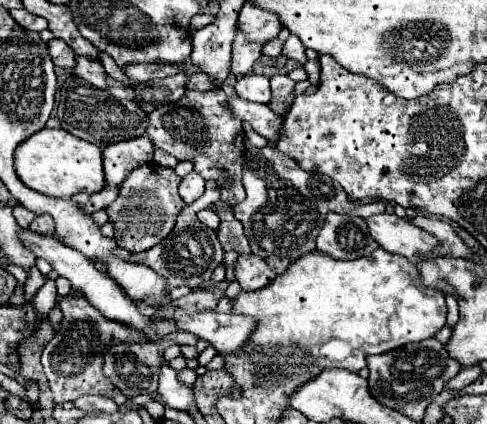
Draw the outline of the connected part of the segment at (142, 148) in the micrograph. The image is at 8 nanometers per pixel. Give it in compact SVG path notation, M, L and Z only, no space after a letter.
M137 137L131 141L121 141L115 145L107 145L103 149L103 173L105 187L91 195L91 199L83 205L85 213L95 213L105 209L119 195L119 185L131 173L131 169L153 161L153 143L149 137Z

